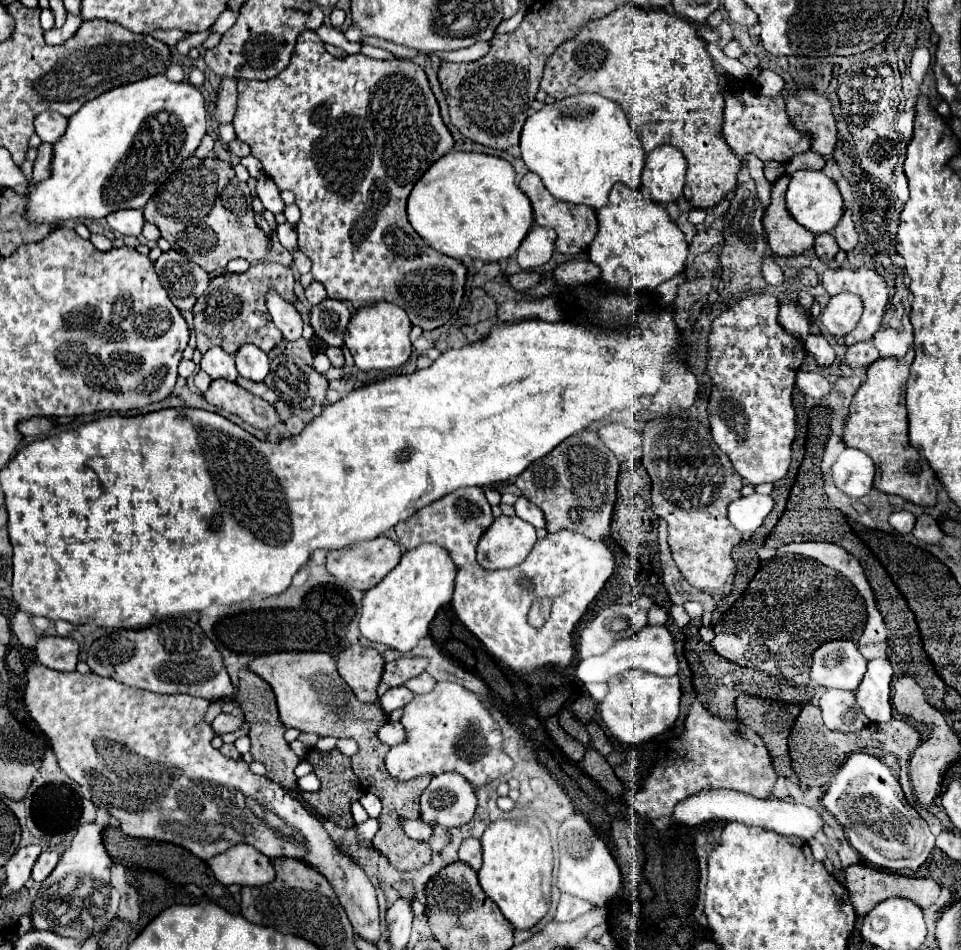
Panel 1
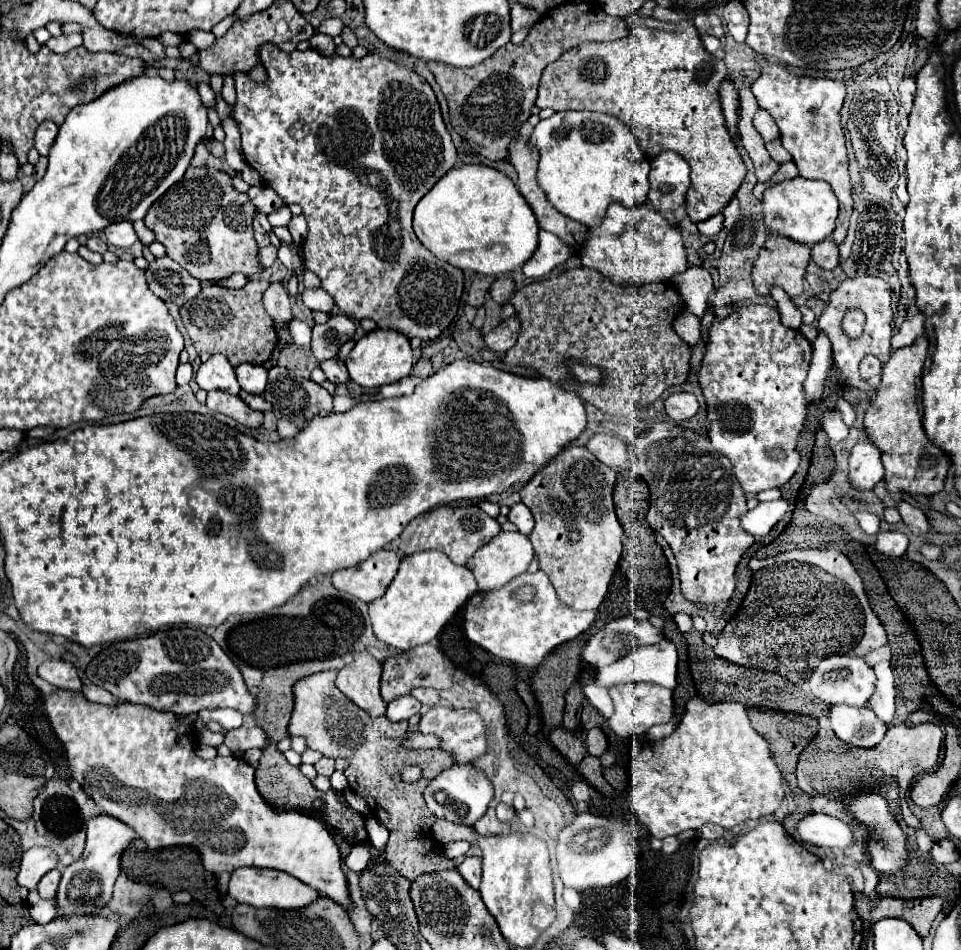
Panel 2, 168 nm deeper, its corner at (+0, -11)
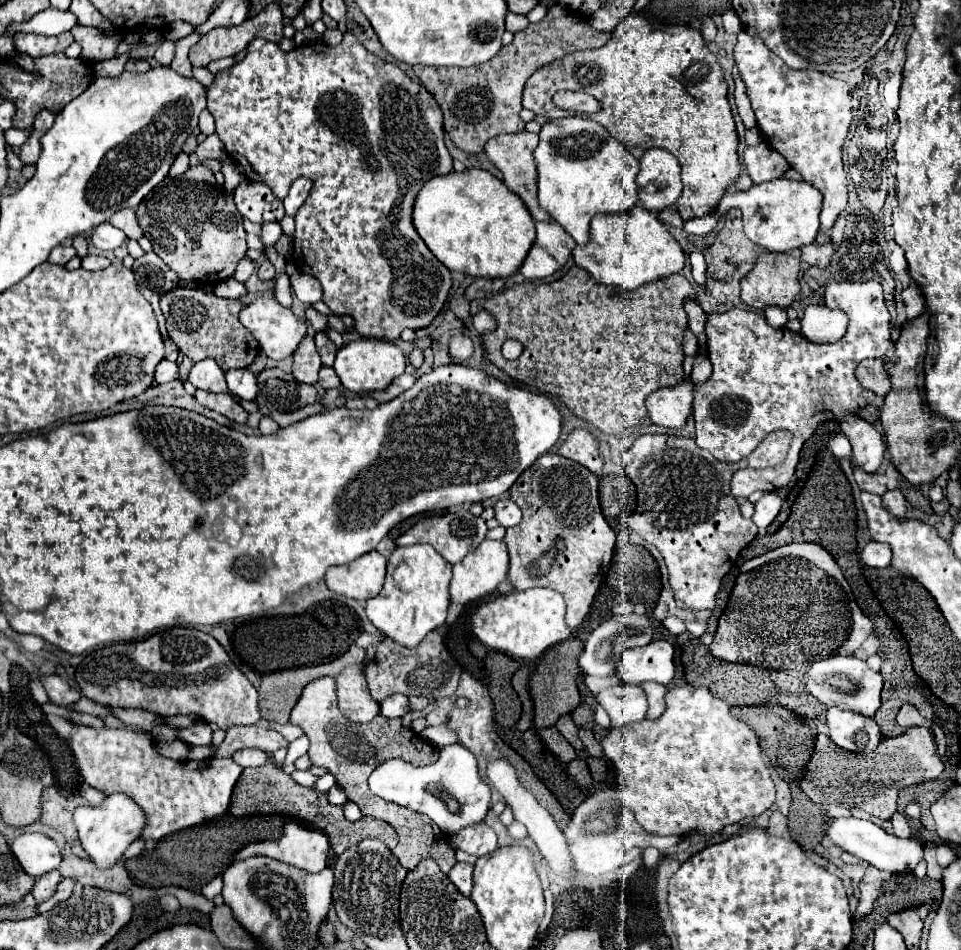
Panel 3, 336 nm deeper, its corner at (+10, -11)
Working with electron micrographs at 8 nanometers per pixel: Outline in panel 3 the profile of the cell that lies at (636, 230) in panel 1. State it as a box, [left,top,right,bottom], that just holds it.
[572,205,686,289]

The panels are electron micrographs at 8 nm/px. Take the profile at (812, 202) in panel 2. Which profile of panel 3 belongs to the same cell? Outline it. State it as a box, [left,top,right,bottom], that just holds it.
[684,179,822,253]

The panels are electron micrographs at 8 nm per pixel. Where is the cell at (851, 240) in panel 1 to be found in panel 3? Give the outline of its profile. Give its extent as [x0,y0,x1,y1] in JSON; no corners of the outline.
[734,31,852,235]

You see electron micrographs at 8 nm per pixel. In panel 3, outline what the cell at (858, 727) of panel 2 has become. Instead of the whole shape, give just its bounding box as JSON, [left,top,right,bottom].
[826,707,880,753]

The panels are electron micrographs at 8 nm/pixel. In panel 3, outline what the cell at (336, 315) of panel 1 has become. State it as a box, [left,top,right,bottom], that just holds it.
[314,331,338,365]

